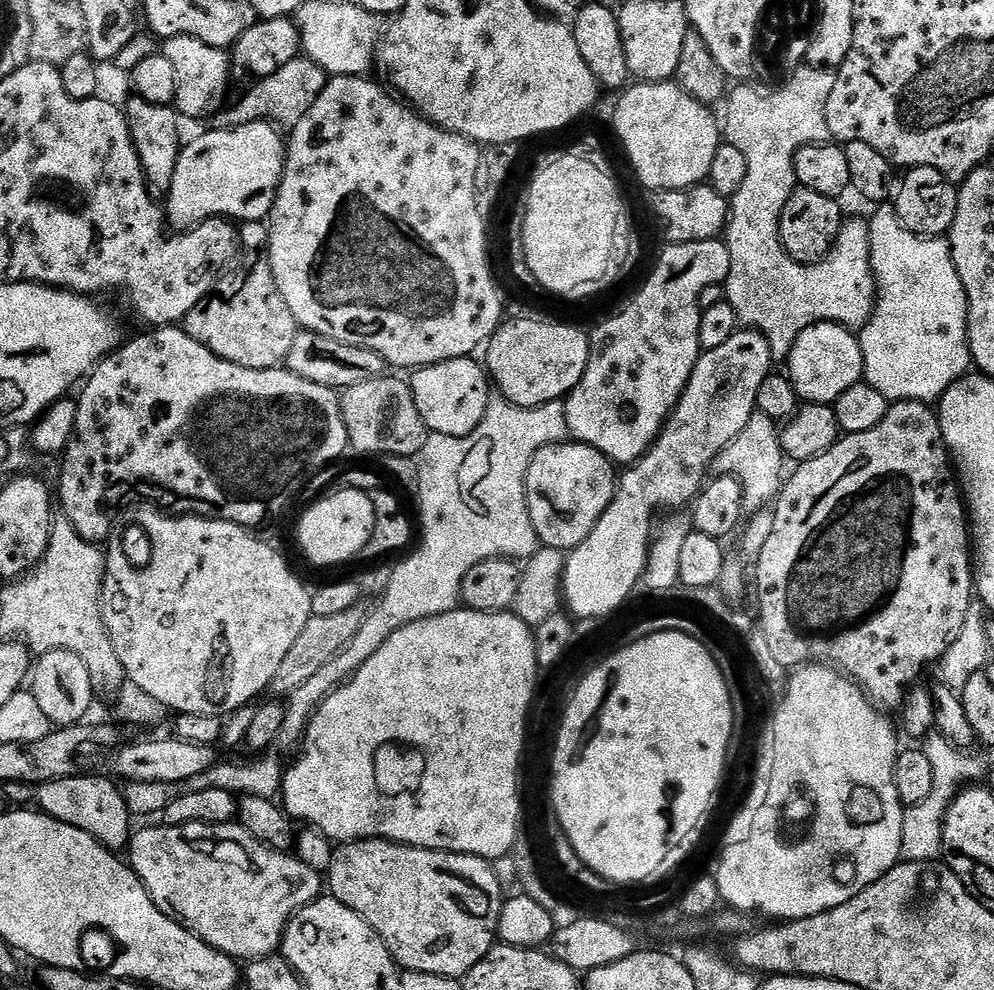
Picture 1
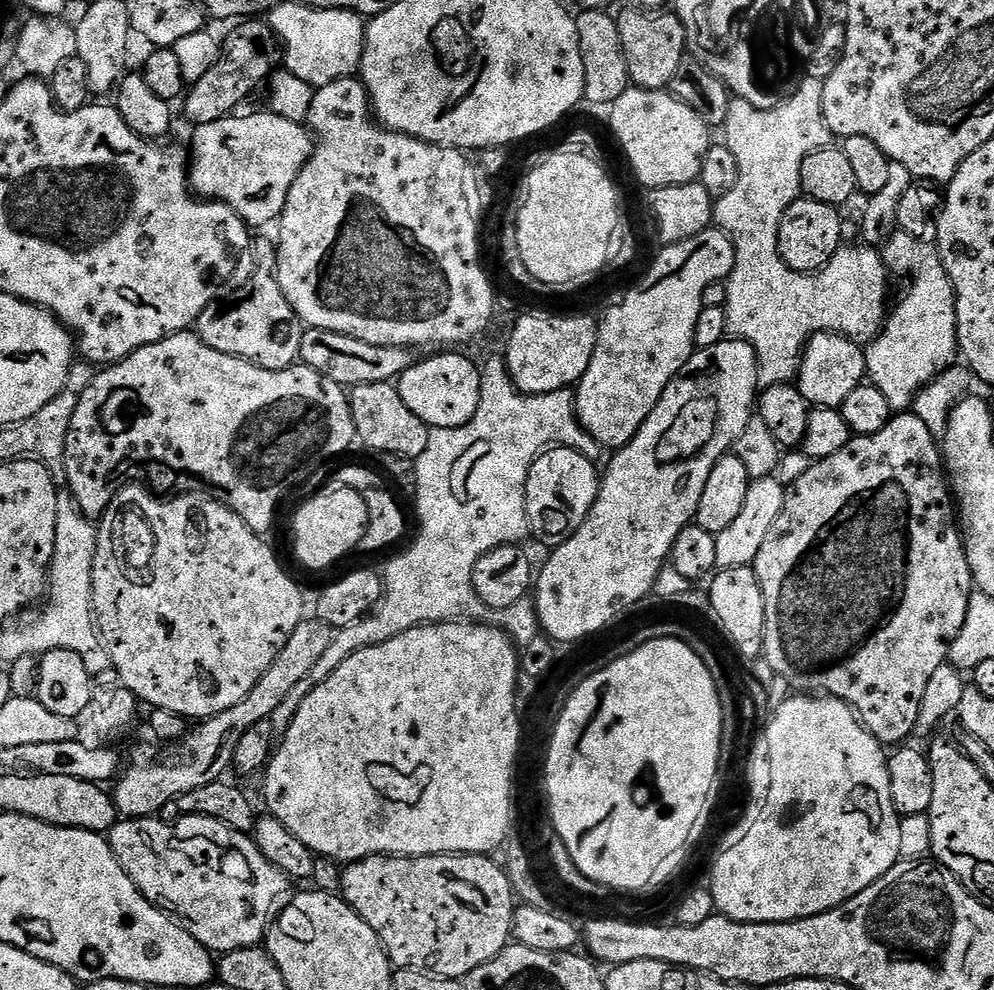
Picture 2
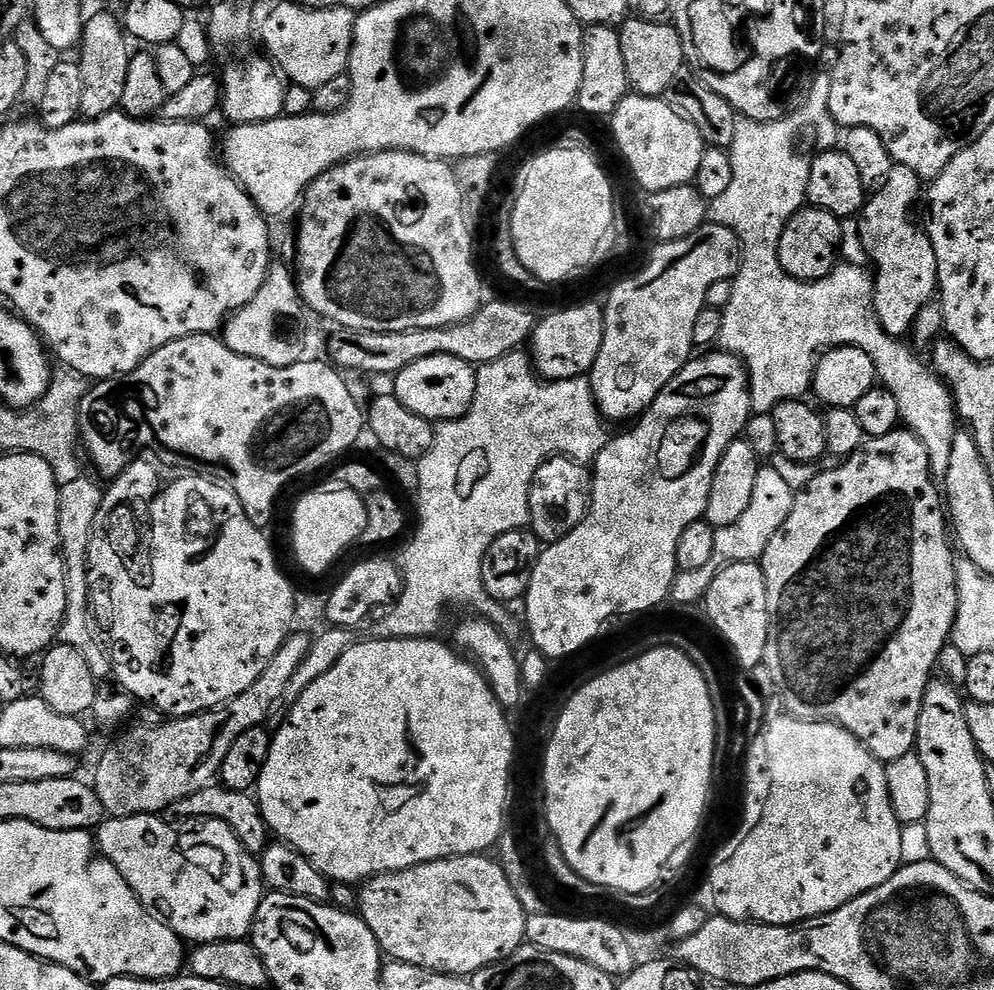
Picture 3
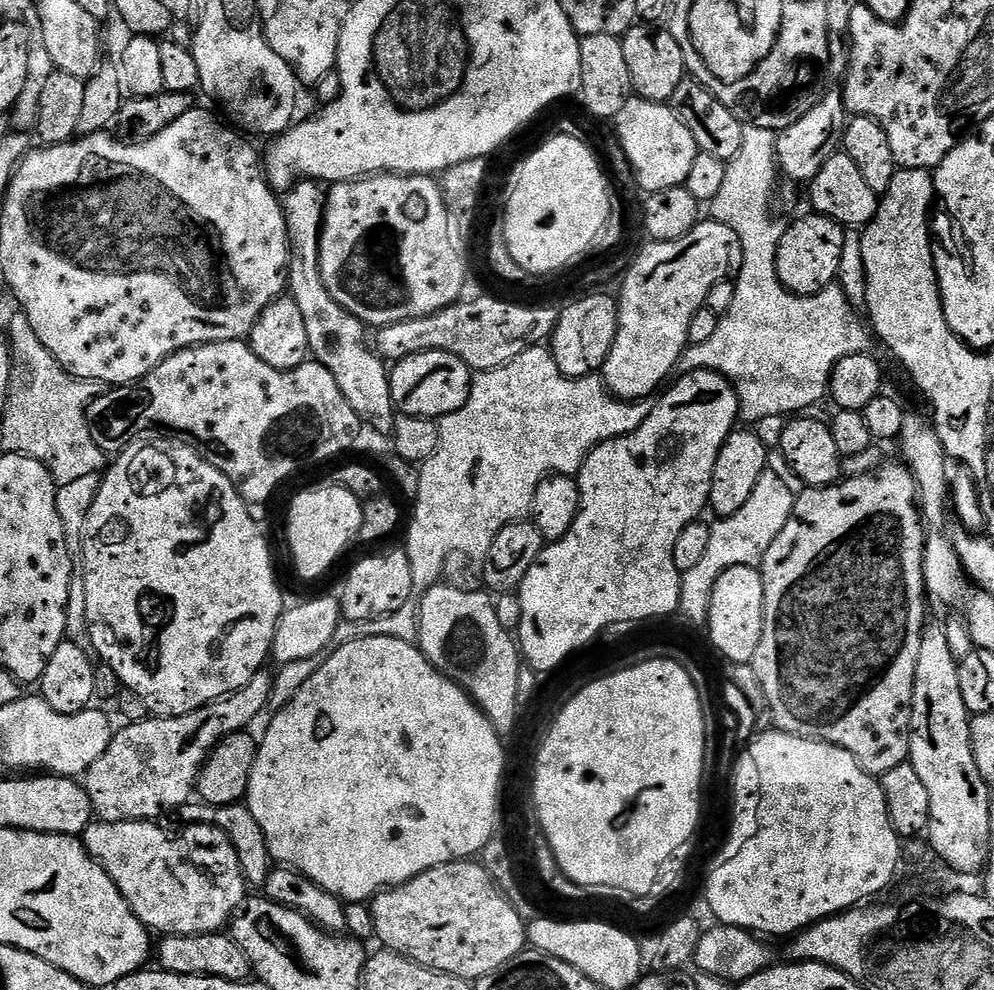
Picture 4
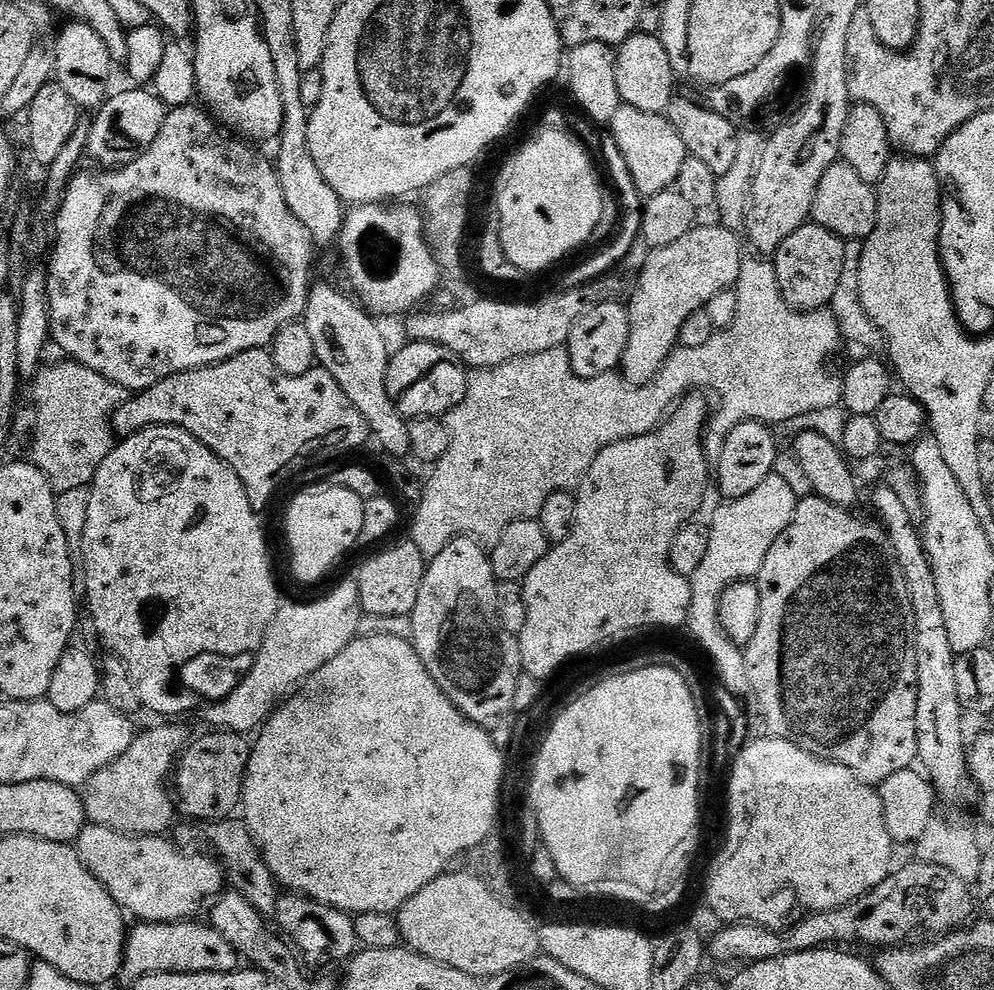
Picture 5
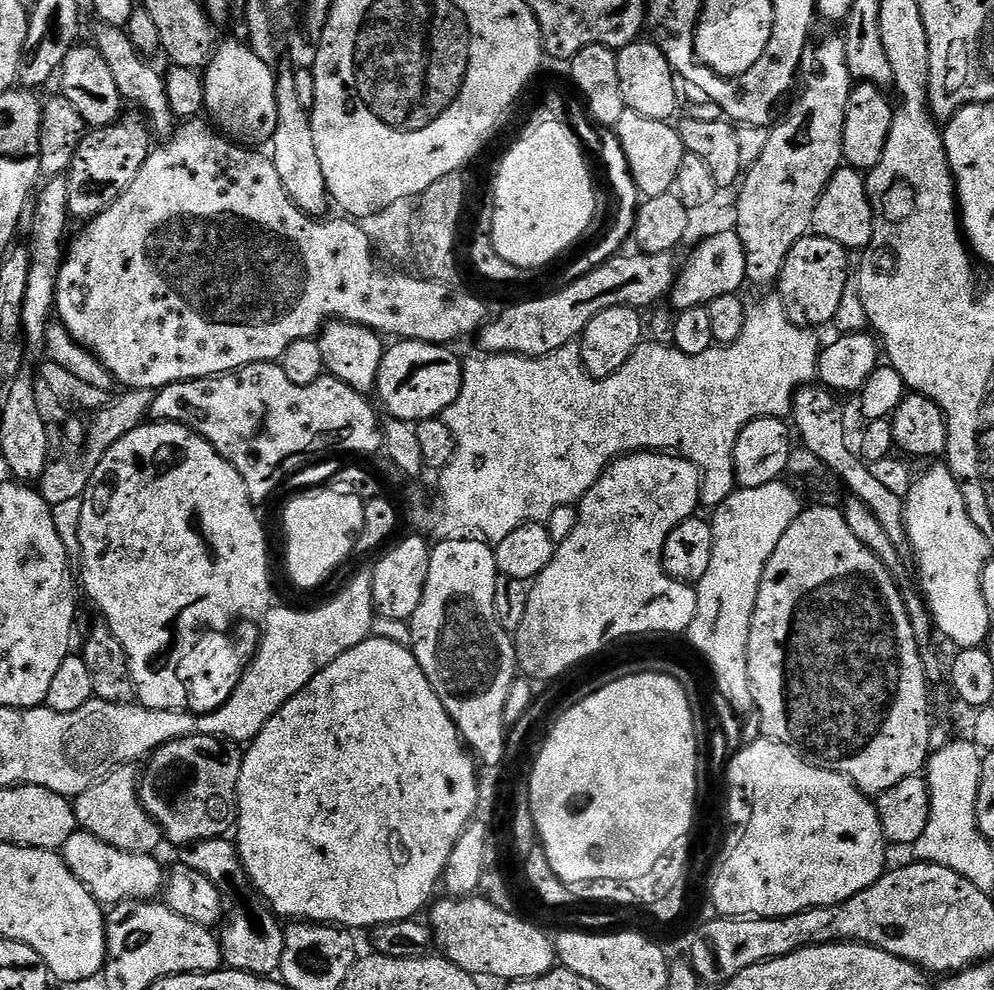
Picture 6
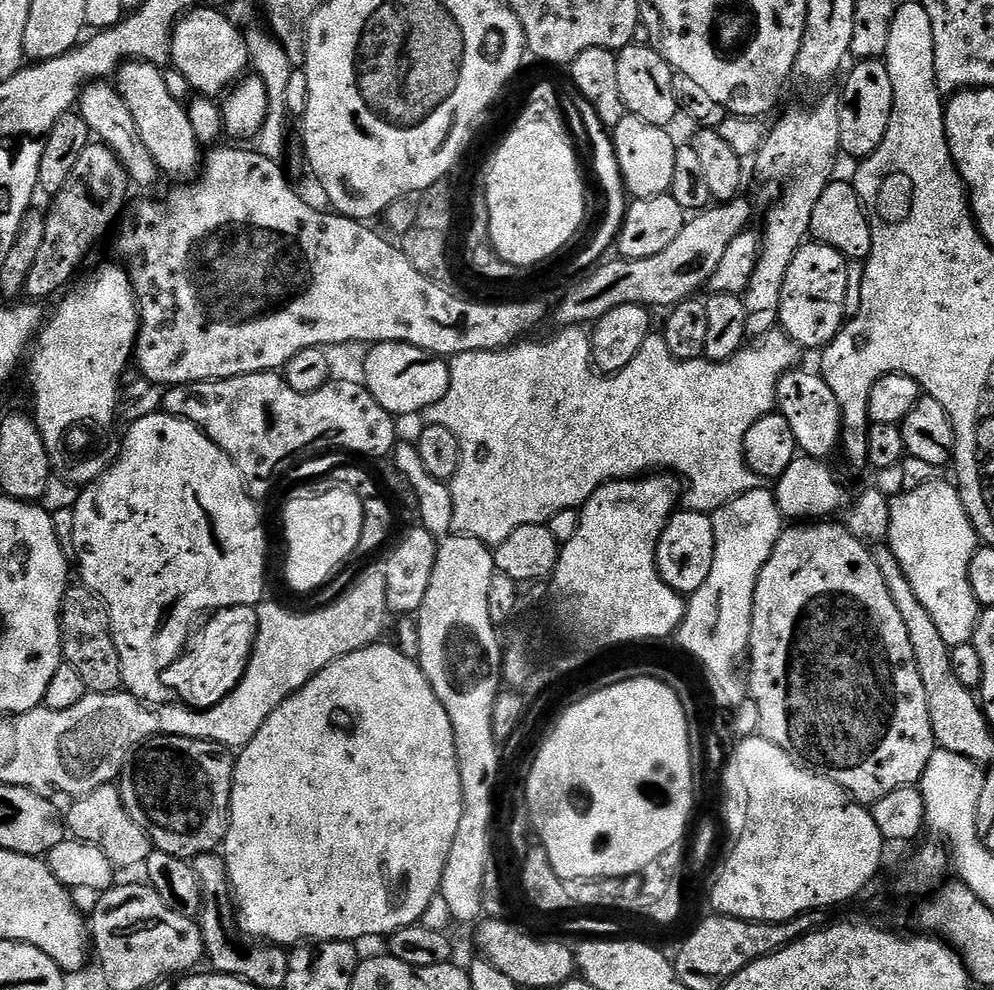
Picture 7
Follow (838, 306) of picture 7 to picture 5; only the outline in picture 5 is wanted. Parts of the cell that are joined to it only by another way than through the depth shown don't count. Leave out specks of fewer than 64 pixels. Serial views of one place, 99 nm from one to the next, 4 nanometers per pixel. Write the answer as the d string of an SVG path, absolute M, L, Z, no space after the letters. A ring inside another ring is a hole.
M814 222L803 224L778 250L774 253L774 263L778 274L778 286L782 290L782 298L794 309L795 312L819 312L827 309L832 303L834 294L837 293L838 282L841 281L845 241L826 226L818 226Z

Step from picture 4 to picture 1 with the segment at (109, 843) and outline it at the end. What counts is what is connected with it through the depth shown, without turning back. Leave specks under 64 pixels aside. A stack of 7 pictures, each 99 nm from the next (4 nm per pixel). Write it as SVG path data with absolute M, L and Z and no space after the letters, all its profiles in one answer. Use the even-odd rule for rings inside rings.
M239 823L159 827L133 831L126 849L132 871L144 883L144 889L162 914L175 917L202 942L237 962L273 955L284 939L288 921L322 896L321 873L310 870L310 866L287 851L259 844Z

